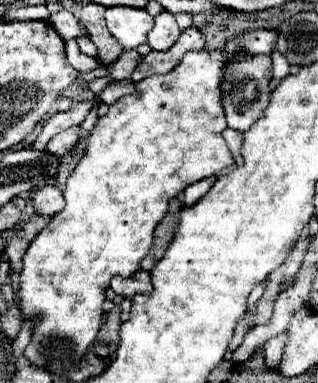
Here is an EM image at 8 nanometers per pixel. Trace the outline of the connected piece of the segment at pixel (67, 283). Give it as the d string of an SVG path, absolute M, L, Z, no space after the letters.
M254 30L232 38L222 50L188 52L174 70L162 76L144 78L136 84L134 94L122 96L110 106L106 116L98 118L88 138L90 144L86 154L72 170L64 186L66 208L50 218L48 226L32 240L24 254L24 268L20 272L16 300L24 320L38 320L32 332L32 342L24 352L32 366L50 366L42 350L46 350L46 346L54 340L68 340L74 344L72 362L80 362L84 352L94 344L102 324L102 302L106 300L110 280L118 274L130 276L140 268L142 258L150 250L154 228L168 212L168 202L186 186L214 176L234 162L220 134L226 128L224 110L220 106L220 68L234 52L270 54L274 48L276 30Z

